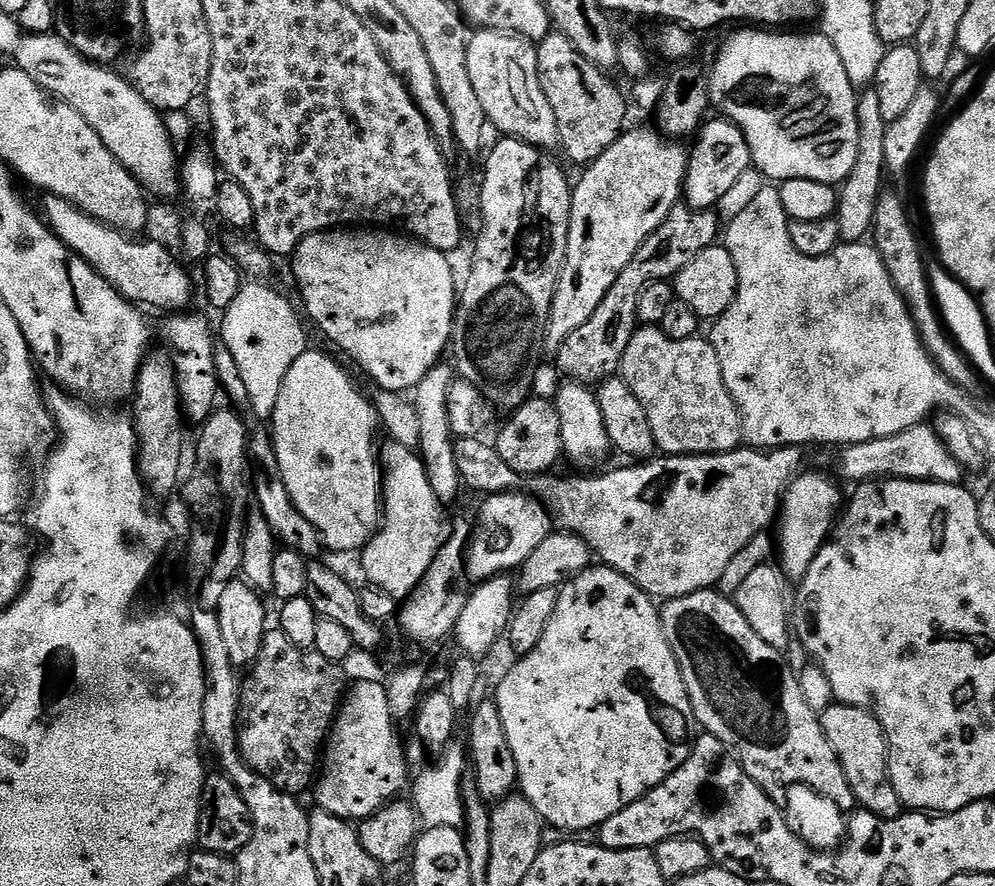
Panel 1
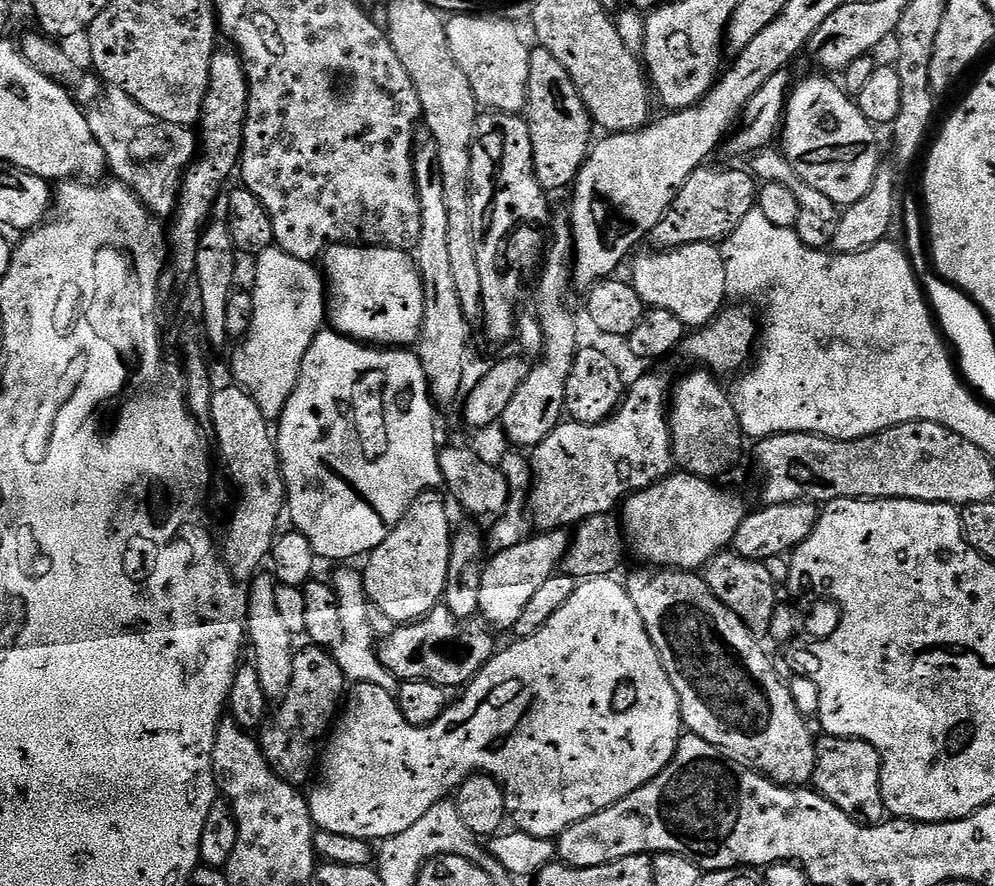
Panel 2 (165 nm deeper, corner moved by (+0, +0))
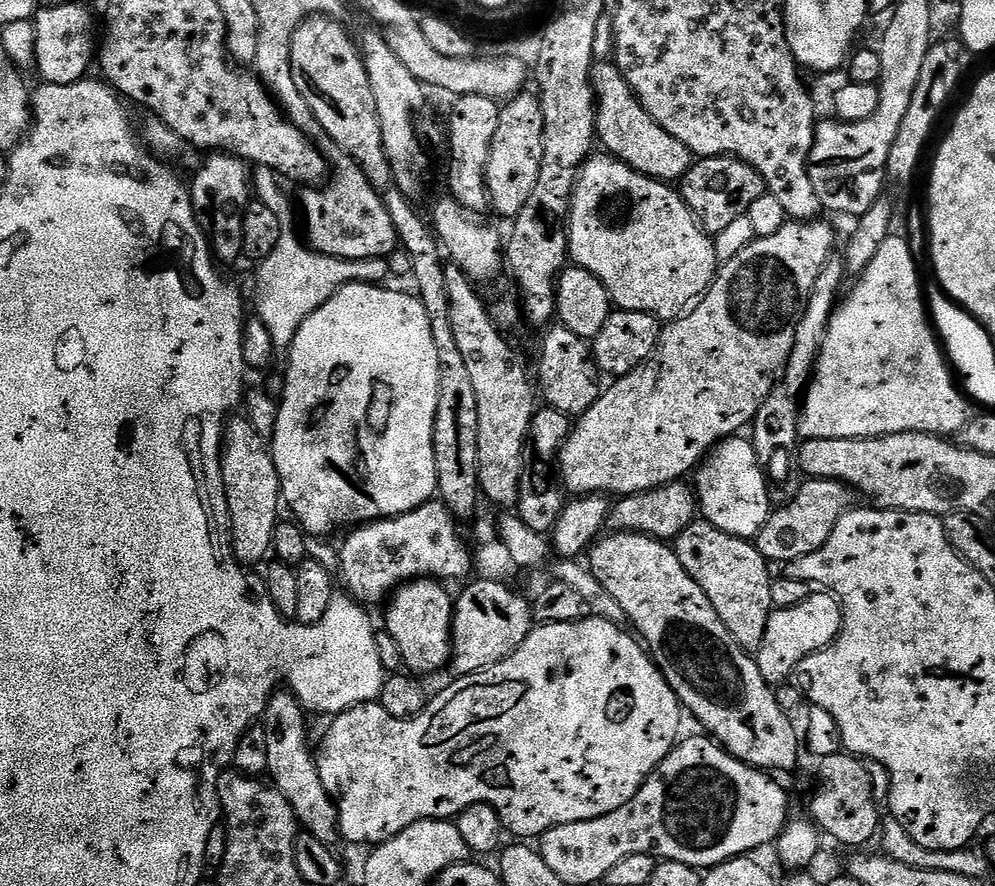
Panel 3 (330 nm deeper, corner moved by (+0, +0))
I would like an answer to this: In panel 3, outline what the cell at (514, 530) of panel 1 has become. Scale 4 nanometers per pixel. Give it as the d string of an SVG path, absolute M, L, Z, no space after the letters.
M817 218L811 222L786 223L782 226L782 230L778 230L778 234L761 236L753 240L751 244L747 244L742 250L738 250L734 258L723 261L716 269L716 277L713 278L712 285L700 297L695 307L685 312L680 319L671 321L661 331L660 341L656 343L656 351L653 352L651 358L644 364L639 364L630 374L613 379L609 383L612 385L609 388L607 385L601 391L598 402L594 402L594 406L590 406L590 410L583 412L573 423L571 432L568 433L568 437L564 439L564 445L560 448L558 476L560 472L561 478L564 479L563 487L569 493L577 497L607 494L609 497L619 498L645 492L663 484L683 481L684 475L688 471L691 473L701 463L702 458L707 457L724 437L737 435L753 423L762 402L766 402L770 390L780 379L786 362L790 358L790 350L794 350L794 334L798 330L798 322L802 322L806 314L810 294L814 294L814 282L818 282L818 274L822 274L822 266L826 266L829 256L833 255L832 228L828 224L823 224L822 221L823 219Z

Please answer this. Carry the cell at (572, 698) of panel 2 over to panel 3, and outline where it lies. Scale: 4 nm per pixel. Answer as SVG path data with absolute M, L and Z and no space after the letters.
M587 615L582 620L575 620L574 622L558 622L557 624L540 624L533 627L532 633L526 638L526 642L522 642L522 646L518 646L518 650L514 650L514 654L510 654L502 662L498 662L494 666L490 666L481 672L475 672L469 676L461 676L453 679L453 684L449 688L444 688L440 693L433 695L429 699L426 710L420 716L415 716L413 720L399 720L390 715L390 713L379 704L373 702L371 704L359 704L356 708L351 708L345 712L340 712L338 715L331 717L330 723L332 725L328 728L328 733L324 736L324 741L321 742L320 748L318 744L318 751L315 753L316 765L318 766L318 774L322 774L322 786L326 786L326 794L330 794L332 799L336 802L336 809L340 815L340 836L343 839L348 839L352 844L368 843L368 846L375 846L377 844L384 844L390 838L394 838L398 834L402 834L402 830L406 830L406 826L414 826L414 822L419 820L452 820L460 815L462 810L466 810L475 804L489 804L498 810L498 814L502 818L505 829L509 833L512 832L513 837L528 838L524 836L533 836L539 838L545 832L551 830L554 826L562 826L570 822L582 822L583 820L593 820L602 814L610 814L614 810L618 810L618 806L622 806L626 802L630 802L630 798L634 798L634 794L638 794L638 790L648 781L648 776L658 767L659 764L666 758L666 754L670 754L670 750L675 748L678 743L680 732L680 712L682 713L682 705L680 700L674 694L674 690L668 685L668 680L662 675L660 669L656 667L656 661L652 659L651 655L642 647L641 641L637 639L631 631L626 631L621 625L615 624L612 621L604 620L600 616Z

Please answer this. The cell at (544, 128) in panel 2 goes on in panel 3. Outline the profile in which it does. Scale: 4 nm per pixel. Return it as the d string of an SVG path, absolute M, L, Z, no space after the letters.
M525 90L519 96L513 96L500 109L498 134L488 152L488 166L484 180L488 183L488 199L491 211L500 216L514 218L526 206L526 198L538 183L538 174L542 170L544 154L544 114L539 95Z

